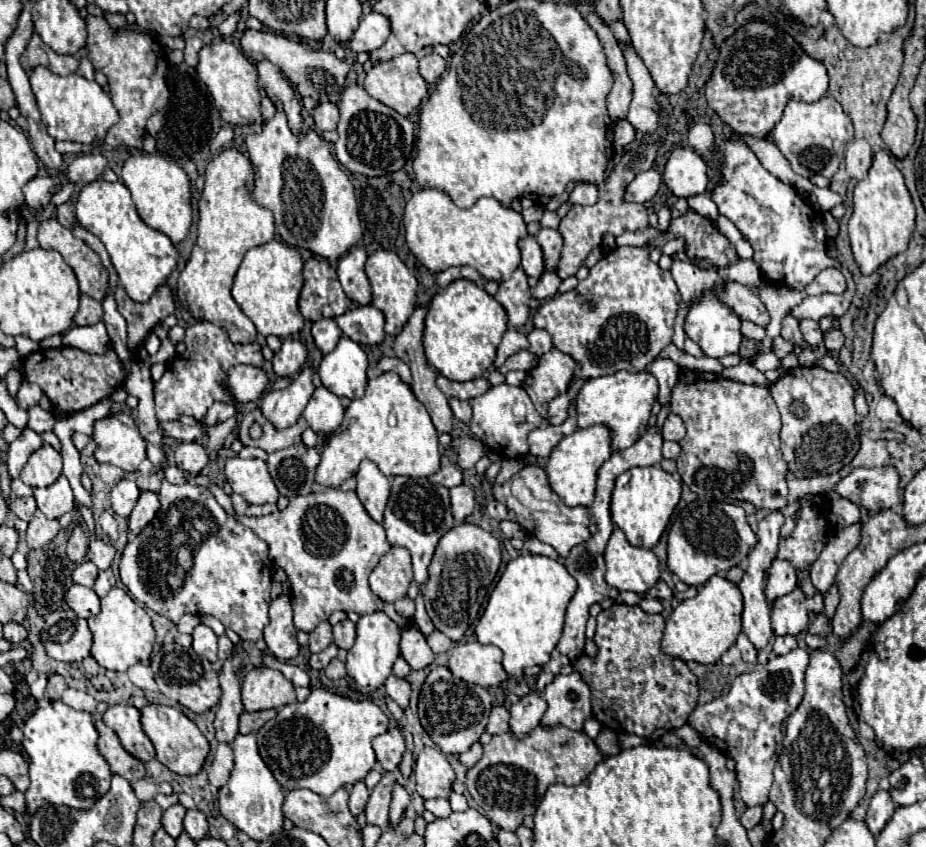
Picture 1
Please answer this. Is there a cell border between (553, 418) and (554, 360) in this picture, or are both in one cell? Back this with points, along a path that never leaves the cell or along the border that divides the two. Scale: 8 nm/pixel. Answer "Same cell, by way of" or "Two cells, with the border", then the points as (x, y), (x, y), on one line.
Two cells, with the border (545, 418), (547, 416), (549, 403), (554, 398), (557, 398), (559, 395), (565, 394), (569, 390), (570, 384), (572, 383), (572, 380), (574, 378)

